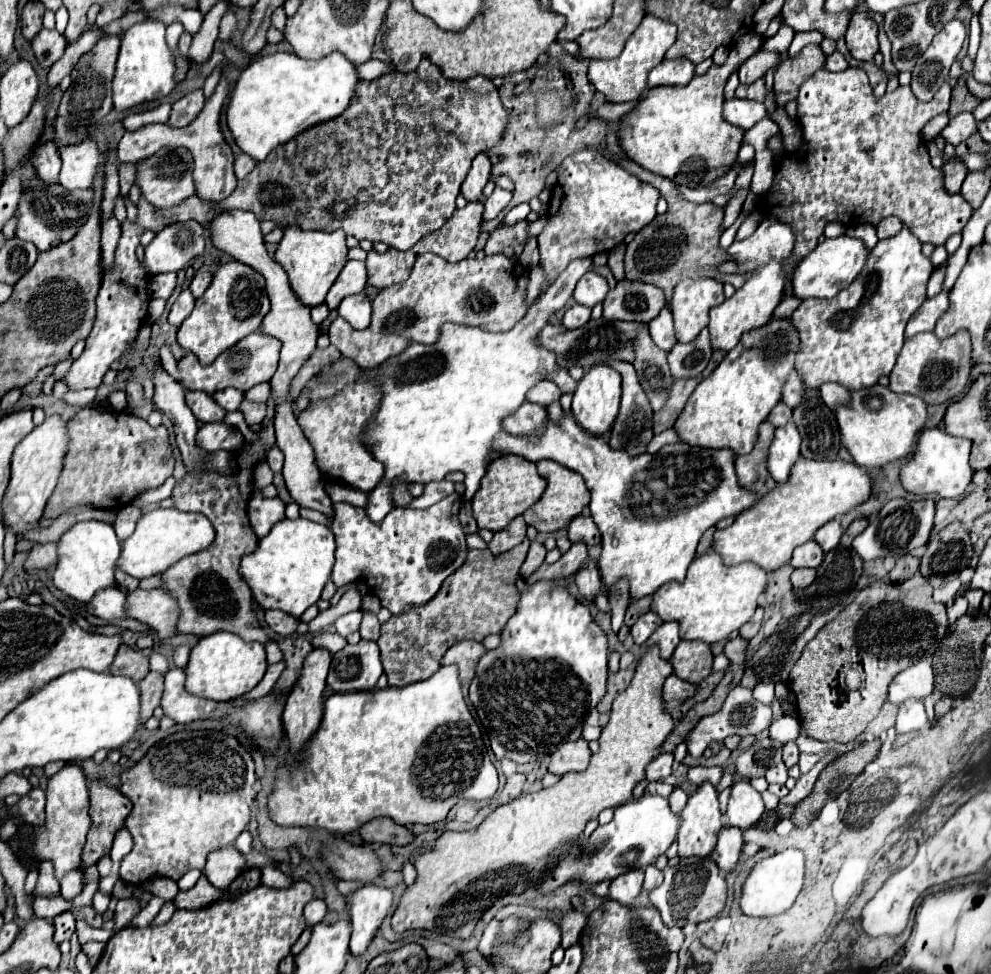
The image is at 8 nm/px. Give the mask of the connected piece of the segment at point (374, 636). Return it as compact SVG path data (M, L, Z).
M362 610L362 624L360 624L360 634L362 634L362 639L377 641L380 637L381 624L376 618L376 614L370 614L366 610Z

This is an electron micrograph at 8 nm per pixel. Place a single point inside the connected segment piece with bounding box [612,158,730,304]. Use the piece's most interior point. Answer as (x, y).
(685, 242)

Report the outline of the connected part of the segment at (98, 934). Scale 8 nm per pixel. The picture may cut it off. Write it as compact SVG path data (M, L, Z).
M82 918L76 920L76 932L81 945L90 941L108 942L108 940L112 938L112 934L114 934L114 932L110 932L110 930L90 928L90 926L86 926L86 922L84 922Z

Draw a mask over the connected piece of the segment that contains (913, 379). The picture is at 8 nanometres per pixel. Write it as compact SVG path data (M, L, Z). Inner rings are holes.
M958 330L954 336L940 340L934 332L922 332L904 342L904 348L890 372L890 390L908 392L924 398L928 404L942 404L966 388L972 370L972 340L968 330Z

